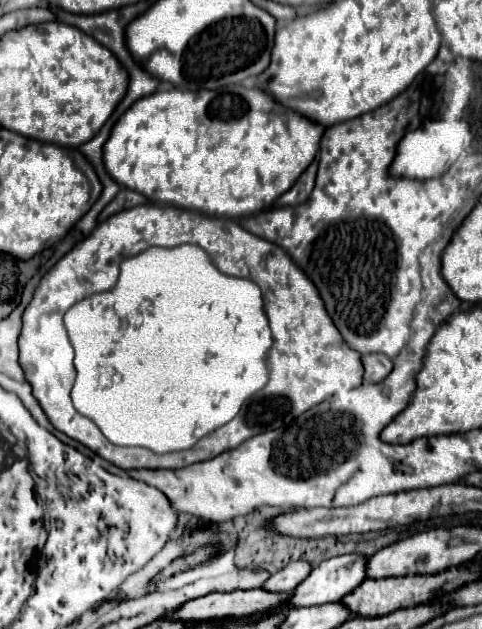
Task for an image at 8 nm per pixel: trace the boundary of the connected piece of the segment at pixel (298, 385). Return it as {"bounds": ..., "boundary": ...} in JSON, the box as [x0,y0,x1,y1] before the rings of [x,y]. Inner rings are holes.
{"bounds":[18,205,363,469],"boundary":[[[138,205],[132,209],[124,209],[104,223],[100,223],[84,241],[74,245],[40,281],[34,291],[32,301],[28,303],[22,315],[22,333],[18,337],[20,347],[20,365],[26,381],[32,385],[32,393],[40,403],[42,411],[50,419],[50,423],[76,439],[78,443],[92,449],[102,459],[114,463],[120,469],[180,469],[198,461],[212,459],[222,451],[238,447],[242,441],[278,429],[310,407],[330,399],[334,395],[344,395],[356,389],[363,382],[363,365],[360,353],[352,351],[324,309],[324,301],[318,297],[318,289],[310,279],[294,265],[294,261],[286,255],[286,251],[262,237],[252,235],[236,221],[230,219],[214,219],[196,211],[186,211],[178,207],[160,207],[160,205]],[[154,245],[158,247],[176,247],[176,245],[198,245],[202,247],[214,261],[214,265],[226,273],[236,277],[246,277],[260,285],[264,297],[264,311],[268,317],[268,325],[272,331],[272,347],[266,357],[268,367],[268,383],[260,389],[246,405],[242,405],[238,417],[230,421],[230,425],[222,425],[214,433],[208,433],[194,445],[194,449],[186,449],[186,453],[164,453],[156,455],[150,449],[134,449],[134,447],[118,447],[110,445],[102,431],[88,417],[78,415],[70,401],[70,389],[74,385],[74,351],[66,341],[66,331],[62,327],[62,317],[70,305],[78,301],[108,291],[116,285],[118,269],[122,257],[134,257]]]}

